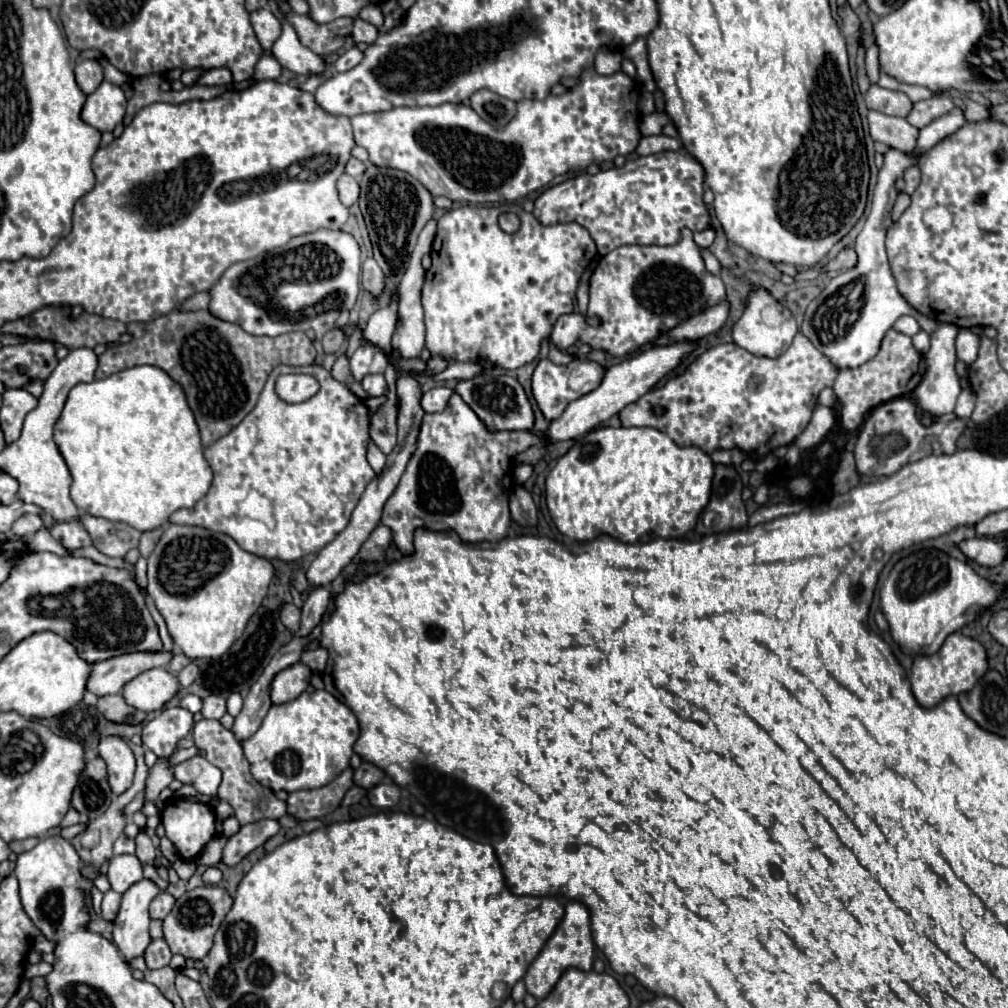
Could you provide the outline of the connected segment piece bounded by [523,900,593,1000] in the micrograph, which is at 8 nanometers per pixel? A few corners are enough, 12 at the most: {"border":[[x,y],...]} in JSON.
{"border":[[569,900],[523,978],[543,1000],[567,968],[591,970],[589,910]]}

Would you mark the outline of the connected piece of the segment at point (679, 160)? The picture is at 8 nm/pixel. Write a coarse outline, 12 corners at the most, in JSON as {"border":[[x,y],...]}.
{"border":[[685,150],[577,174],[535,200],[599,254],[711,222]]}

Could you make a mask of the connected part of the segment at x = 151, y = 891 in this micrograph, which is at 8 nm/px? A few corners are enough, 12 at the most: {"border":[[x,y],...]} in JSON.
{"border":[[141,880],[121,900],[113,942],[125,962],[149,946],[149,904],[159,888]]}

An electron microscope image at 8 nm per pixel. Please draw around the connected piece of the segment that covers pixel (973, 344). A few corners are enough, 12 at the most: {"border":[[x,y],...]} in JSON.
{"border":[[969,330],[957,336],[957,358],[969,366],[977,358],[979,336]]}

